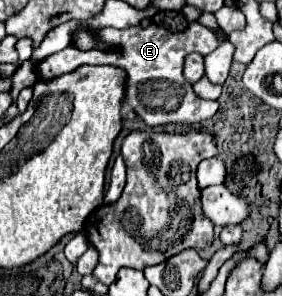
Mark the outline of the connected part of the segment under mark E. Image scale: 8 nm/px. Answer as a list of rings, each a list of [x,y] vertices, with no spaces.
[[[193,22],[185,32],[169,32],[163,26],[149,24],[149,26],[133,26],[125,30],[115,28],[101,28],[97,34],[103,42],[111,46],[119,46],[121,50],[115,52],[103,52],[103,50],[79,50],[75,46],[67,46],[65,50],[51,54],[49,58],[41,60],[37,66],[37,74],[41,80],[57,78],[65,72],[75,70],[75,66],[83,64],[117,64],[127,72],[127,98],[125,104],[133,106],[133,110],[145,120],[147,126],[165,126],[165,124],[201,124],[209,118],[213,118],[219,110],[219,102],[215,100],[201,100],[191,84],[183,78],[183,62],[185,56],[191,52],[199,54],[211,54],[219,40],[217,36],[207,30],[205,26]]]

